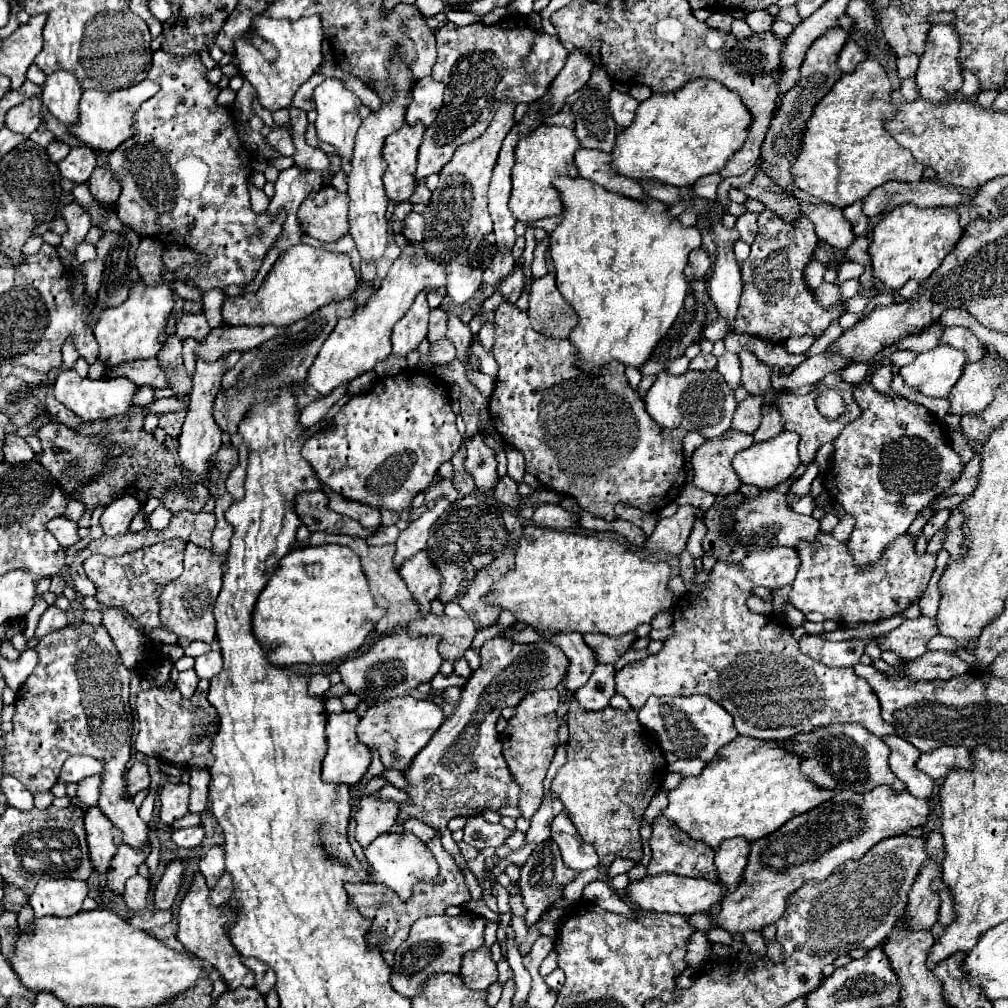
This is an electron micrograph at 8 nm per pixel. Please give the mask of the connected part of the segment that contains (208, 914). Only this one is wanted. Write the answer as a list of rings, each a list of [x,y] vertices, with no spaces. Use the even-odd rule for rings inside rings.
[[[200,872],[194,874],[194,880],[184,894],[178,910],[178,940],[186,950],[210,962],[210,966],[214,966],[226,980],[228,988],[254,986],[252,970],[242,964],[240,954],[236,954],[236,948],[232,946],[232,942],[228,942],[228,934],[224,934],[224,918],[232,918],[232,910],[228,910],[228,906],[212,906],[208,902],[208,886],[204,882],[204,876]]]

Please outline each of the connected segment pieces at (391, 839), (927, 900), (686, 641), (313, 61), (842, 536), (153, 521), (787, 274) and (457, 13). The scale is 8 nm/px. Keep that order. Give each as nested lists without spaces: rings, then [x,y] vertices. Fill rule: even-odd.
[[[384,832],[376,840],[372,840],[368,846],[364,846],[362,850],[364,850],[366,862],[372,870],[370,882],[386,884],[400,898],[408,898],[408,894],[412,892],[412,886],[414,886],[414,882],[418,882],[418,878],[436,878],[436,874],[438,874],[436,860],[432,858],[426,844],[410,832]]]
[[[928,858],[922,864],[916,882],[908,894],[908,914],[912,914],[912,922],[916,922],[916,926],[930,928],[938,920],[940,898],[930,888],[932,880],[938,876],[942,876],[940,862],[936,858]]]
[[[766,548],[754,550],[744,560],[732,562],[716,562],[712,570],[698,570],[694,574],[694,582],[702,586],[700,592],[690,594],[684,604],[680,604],[672,614],[674,634],[662,642],[662,650],[658,654],[646,656],[640,662],[626,664],[620,672],[616,672],[616,692],[628,698],[630,706],[638,710],[650,696],[692,696],[706,694],[724,706],[732,718],[734,726],[742,736],[760,738],[760,740],[784,740],[792,734],[814,730],[816,726],[828,724],[844,724],[844,722],[860,722],[872,734],[884,736],[894,734],[892,726],[888,726],[880,716],[880,704],[868,682],[856,678],[852,668],[828,668],[806,654],[800,652],[798,642],[794,640],[786,622],[776,622],[768,614],[756,614],[748,608],[748,598],[752,590],[758,586],[776,590],[794,582],[800,566],[798,552],[794,548]]]
[[[258,14],[252,18],[248,34],[234,40],[236,66],[240,68],[242,76],[256,88],[258,100],[266,110],[274,112],[278,108],[288,108],[296,90],[316,72],[322,62],[322,40],[322,22],[318,14],[298,20],[276,20],[266,14]],[[252,36],[272,44],[278,52],[278,58],[264,58],[264,54],[252,44]]]
[[[844,516],[844,522],[840,522],[834,530],[834,538],[840,540],[840,542],[846,542],[848,540],[848,534],[852,532],[852,518]]]
[[[160,504],[160,506],[150,514],[150,528],[162,530],[162,528],[170,522],[170,516],[172,516],[172,512],[170,512],[164,504]]]
[[[764,208],[758,214],[758,234],[750,246],[750,256],[740,264],[744,274],[744,292],[736,316],[736,334],[760,336],[772,344],[792,336],[822,334],[836,318],[846,312],[844,300],[834,306],[822,306],[812,288],[804,282],[804,268],[812,260],[818,238],[814,224],[798,208],[798,218],[786,222],[780,214]]]
[[[448,10],[446,12],[448,20],[454,22],[454,24],[460,24],[460,26],[466,26],[466,24],[472,24],[472,22],[478,22],[482,18],[482,14],[476,14],[476,12],[468,12],[468,10]]]

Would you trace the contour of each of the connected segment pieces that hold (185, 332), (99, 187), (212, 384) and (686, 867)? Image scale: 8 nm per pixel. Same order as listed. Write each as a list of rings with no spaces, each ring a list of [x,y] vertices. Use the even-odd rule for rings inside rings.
[[[204,312],[184,314],[176,324],[176,334],[180,338],[196,338],[200,342],[202,338],[206,338],[208,332],[210,332],[210,326]]]
[[[98,166],[92,172],[88,180],[88,188],[94,200],[98,200],[106,208],[110,208],[120,194],[120,186],[116,186],[116,182],[112,182],[112,174],[108,174],[108,166]]]
[[[202,356],[196,358],[196,372],[194,372],[194,386],[192,386],[192,392],[188,396],[188,402],[190,402],[190,408],[188,408],[188,414],[186,414],[186,420],[184,420],[184,426],[182,426],[182,434],[178,438],[180,442],[180,448],[178,448],[178,456],[180,456],[180,462],[182,462],[182,468],[186,472],[190,472],[194,478],[200,478],[202,482],[206,480],[210,468],[212,468],[212,456],[220,450],[222,442],[220,442],[220,428],[216,426],[214,422],[214,416],[212,416],[212,404],[214,404],[214,396],[218,394],[220,390],[220,380],[224,376],[224,360],[226,356],[220,356],[218,360],[214,362],[208,362],[204,360]]]
[[[656,818],[652,824],[652,858],[648,862],[648,874],[680,874],[680,876],[696,876],[706,880],[718,880],[716,878],[716,866],[714,866],[714,850],[708,850],[708,846],[702,846],[702,842],[696,842],[688,838],[682,830],[676,830],[676,826],[668,826],[664,818]]]

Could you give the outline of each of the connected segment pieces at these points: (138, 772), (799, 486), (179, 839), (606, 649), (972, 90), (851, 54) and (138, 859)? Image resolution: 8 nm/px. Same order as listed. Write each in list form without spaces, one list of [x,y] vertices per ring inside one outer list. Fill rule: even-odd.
[[[136,760],[136,762],[130,766],[128,774],[126,774],[126,790],[128,790],[128,796],[134,796],[136,792],[148,788],[148,784],[150,784],[148,766],[146,766],[144,762]]]
[[[812,460],[812,464],[808,464],[808,470],[790,486],[790,490],[788,490],[788,494],[786,494],[788,506],[790,506],[790,502],[794,502],[794,500],[810,494],[810,486],[812,486],[812,480],[814,480],[816,476],[818,476],[818,464],[816,464],[816,460]]]
[[[202,826],[178,828],[178,830],[172,832],[172,840],[180,848],[194,848],[194,846],[198,846],[202,842],[202,838],[204,838],[204,828]]]
[[[588,632],[582,636],[584,636],[584,642],[594,650],[596,662],[604,662],[604,664],[614,664],[630,648],[630,642],[636,638],[634,632],[628,632],[622,636]]]
[[[962,70],[962,78],[964,78],[964,84],[960,88],[960,94],[964,94],[964,96],[976,96],[980,92],[980,82],[978,82],[976,74],[970,72],[970,70]]]
[[[850,40],[850,42],[842,48],[842,52],[840,52],[838,66],[840,66],[840,70],[846,74],[846,72],[852,72],[854,66],[860,64],[864,58],[866,58],[866,56],[864,56],[862,48],[860,48],[858,44],[854,44],[854,40]]]
[[[122,842],[118,846],[118,852],[114,854],[114,858],[110,860],[110,868],[106,872],[108,876],[108,886],[122,894],[124,890],[124,882],[136,874],[136,868],[146,860],[146,856],[150,854],[150,848],[144,846],[144,848],[132,848],[128,846],[126,842]]]

